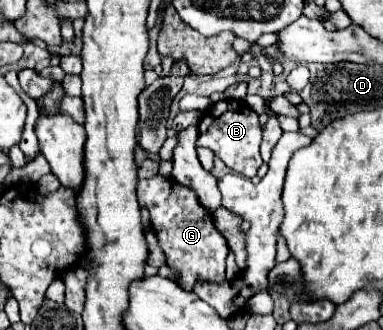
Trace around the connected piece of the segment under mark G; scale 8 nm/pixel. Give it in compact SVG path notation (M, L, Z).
M155 175L151 179L141 179L137 185L137 197L141 205L147 205L151 213L151 225L159 239L161 249L167 255L167 265L181 273L179 285L187 291L193 289L197 281L223 283L225 281L225 259L227 241L217 231L211 213L199 203L197 195L169 177Z

